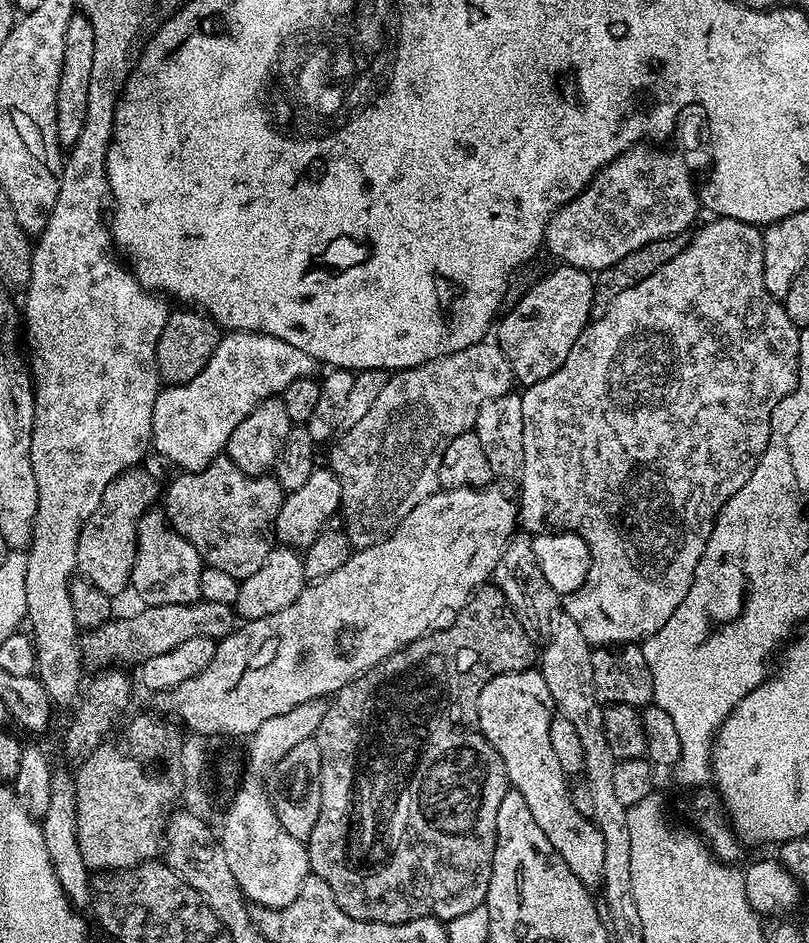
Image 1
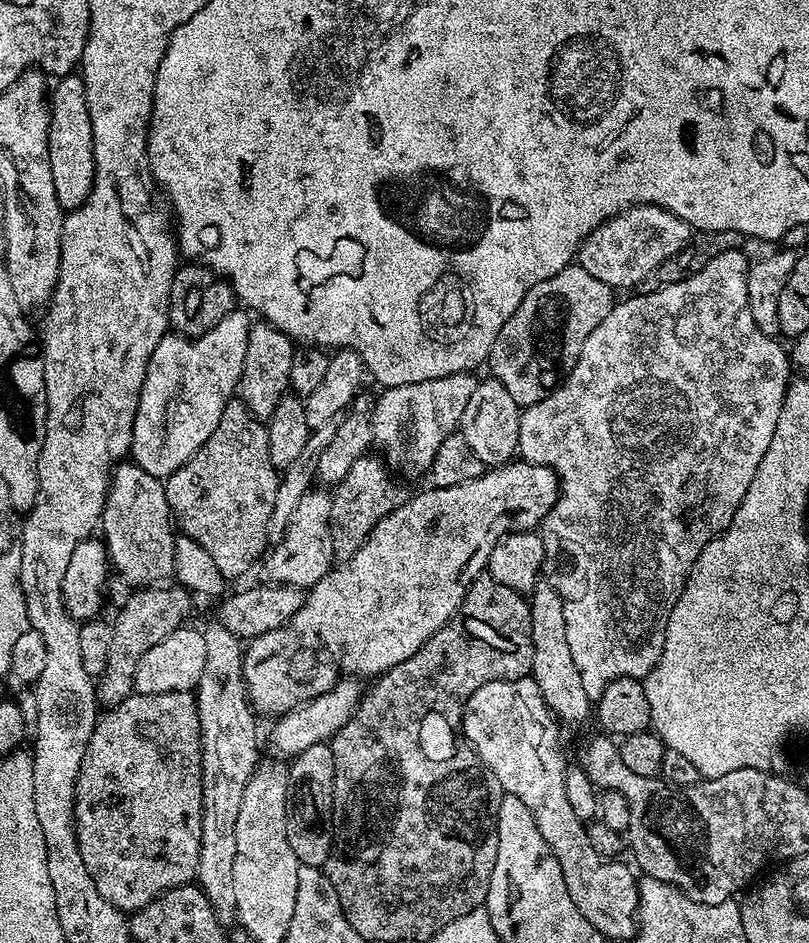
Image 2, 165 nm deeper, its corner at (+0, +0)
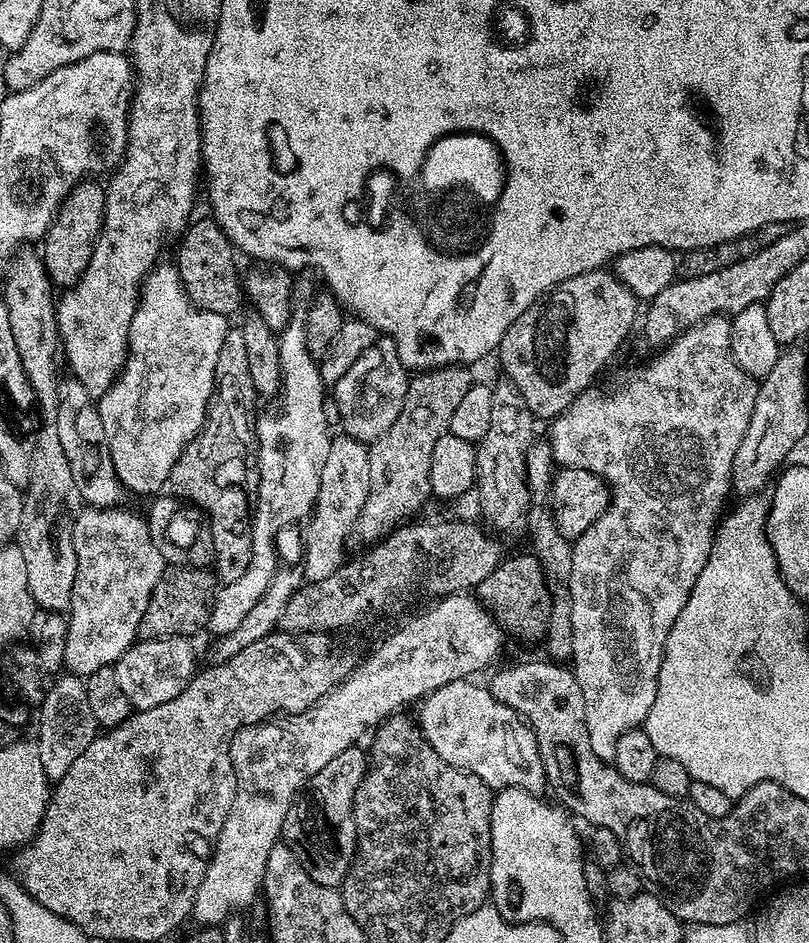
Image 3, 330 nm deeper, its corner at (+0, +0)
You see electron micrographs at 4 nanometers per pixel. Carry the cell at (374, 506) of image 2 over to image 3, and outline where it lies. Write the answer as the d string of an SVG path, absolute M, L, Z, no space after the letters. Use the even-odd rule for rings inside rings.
M451 364L448 368L433 368L413 375L408 381L406 402L402 402L402 414L394 418L394 426L378 439L371 441L370 494L366 494L366 506L352 527L351 539L363 546L371 546L384 539L393 528L407 521L432 496L430 486L430 458L438 438L448 433L450 414L462 403L466 390L474 383L473 369Z

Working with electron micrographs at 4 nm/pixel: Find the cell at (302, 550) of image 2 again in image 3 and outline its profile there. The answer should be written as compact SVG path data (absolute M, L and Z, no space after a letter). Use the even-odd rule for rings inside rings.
M347 434L332 436L330 454L326 454L326 466L322 468L322 486L318 488L318 498L312 507L311 516L307 517L308 529L304 532L304 568L302 576L309 584L322 582L322 578L330 578L334 570L338 570L346 563L344 547L350 544L352 527L362 514L362 506L366 506L366 494L370 494L370 458L368 457L369 445L362 440L356 440Z

